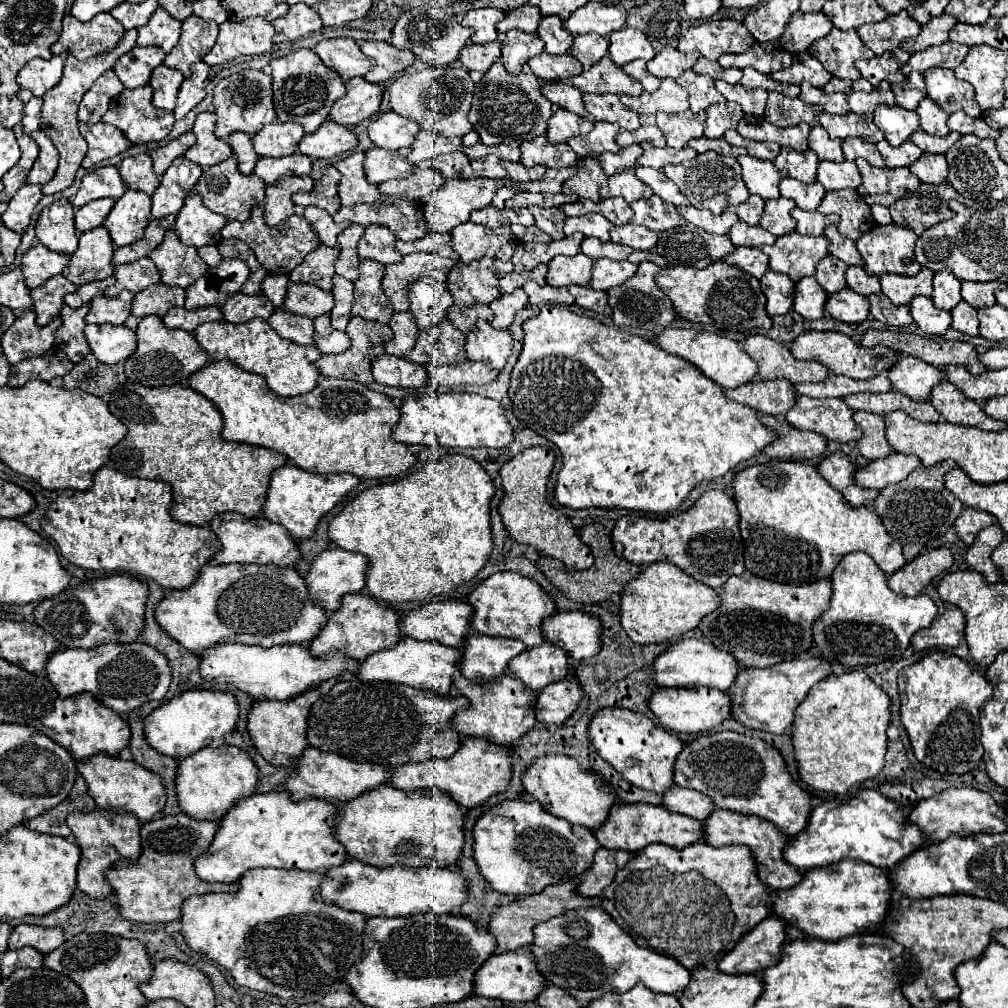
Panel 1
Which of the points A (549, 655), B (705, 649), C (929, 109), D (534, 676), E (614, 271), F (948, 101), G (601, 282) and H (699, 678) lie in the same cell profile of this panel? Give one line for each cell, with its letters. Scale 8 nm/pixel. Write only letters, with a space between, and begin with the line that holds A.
A D
B H
C
E G
F

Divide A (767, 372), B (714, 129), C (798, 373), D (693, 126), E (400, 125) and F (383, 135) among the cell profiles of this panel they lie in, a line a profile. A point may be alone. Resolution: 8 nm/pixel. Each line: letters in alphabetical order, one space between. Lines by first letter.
A C
B
D
E F

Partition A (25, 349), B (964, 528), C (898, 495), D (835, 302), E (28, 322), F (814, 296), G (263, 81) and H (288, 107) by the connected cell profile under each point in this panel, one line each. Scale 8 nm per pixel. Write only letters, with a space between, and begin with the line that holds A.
A E
B
C
D
F
G
H

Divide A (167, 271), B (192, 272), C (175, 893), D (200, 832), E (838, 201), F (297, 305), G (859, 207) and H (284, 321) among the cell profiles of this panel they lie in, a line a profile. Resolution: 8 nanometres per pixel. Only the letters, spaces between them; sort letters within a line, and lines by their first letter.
A B
C D
E G
F
H

